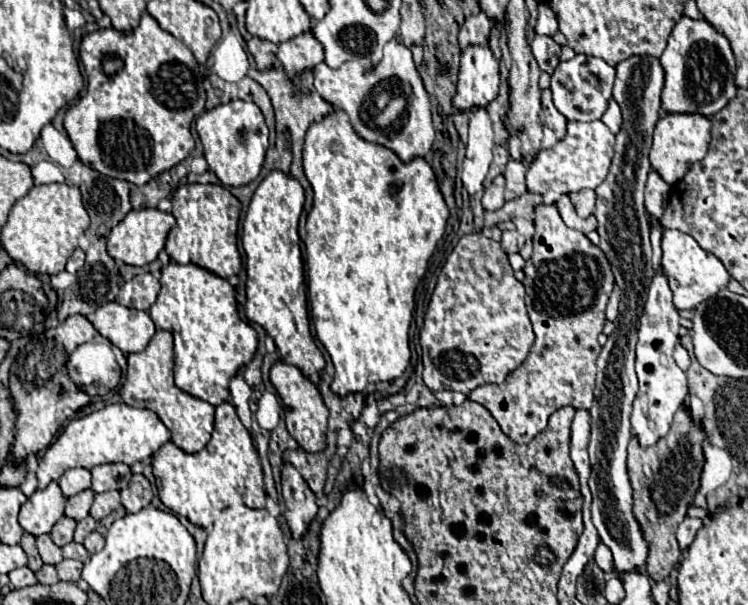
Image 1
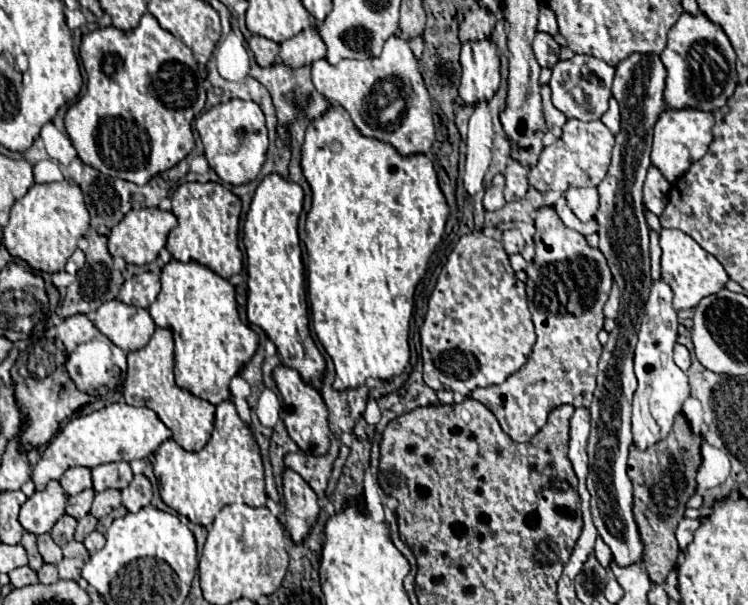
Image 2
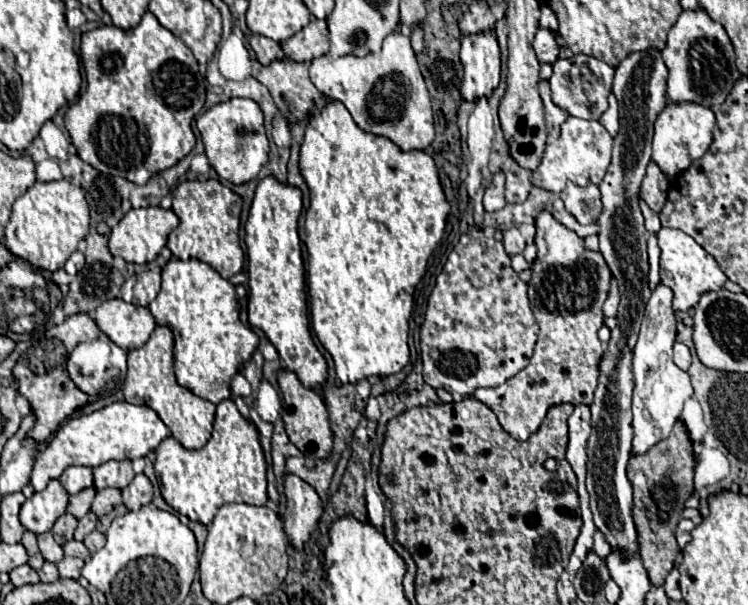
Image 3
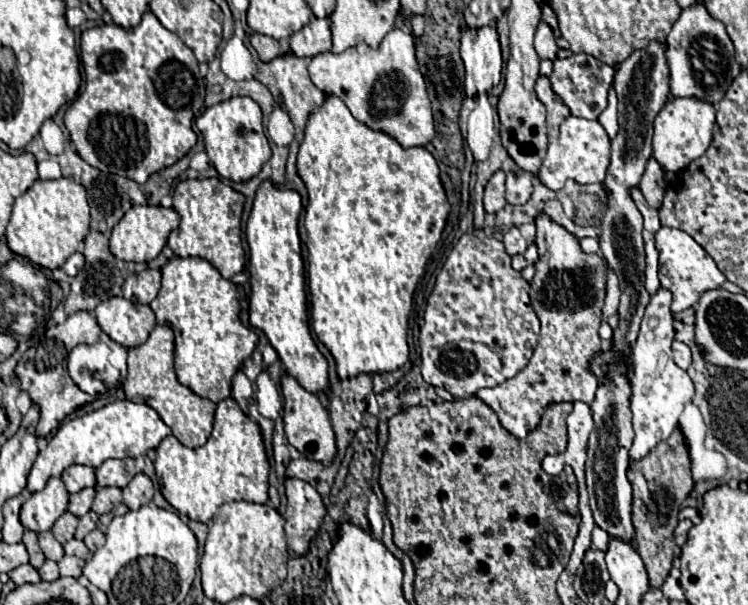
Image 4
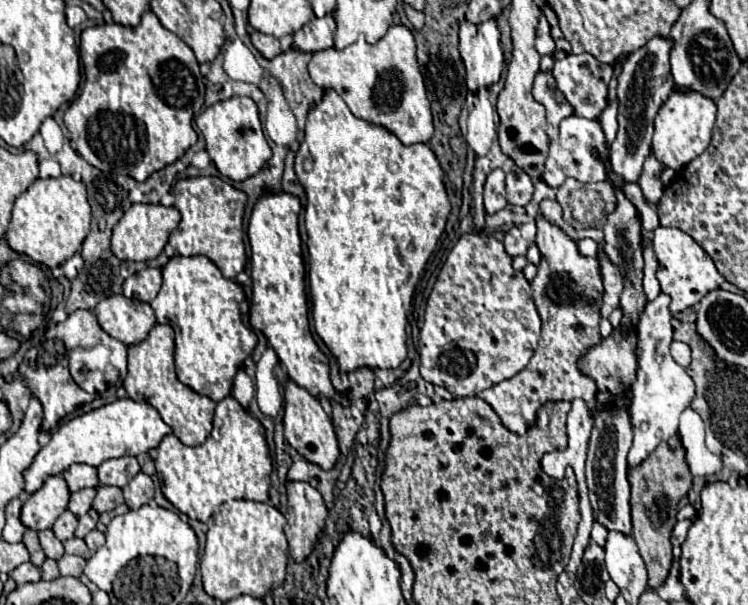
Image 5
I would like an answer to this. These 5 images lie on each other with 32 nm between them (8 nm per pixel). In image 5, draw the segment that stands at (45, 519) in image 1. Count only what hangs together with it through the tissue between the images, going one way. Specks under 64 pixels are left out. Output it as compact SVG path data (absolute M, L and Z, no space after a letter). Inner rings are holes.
M50 476L22 506L22 524L30 530L48 530L68 506L68 486L62 476Z

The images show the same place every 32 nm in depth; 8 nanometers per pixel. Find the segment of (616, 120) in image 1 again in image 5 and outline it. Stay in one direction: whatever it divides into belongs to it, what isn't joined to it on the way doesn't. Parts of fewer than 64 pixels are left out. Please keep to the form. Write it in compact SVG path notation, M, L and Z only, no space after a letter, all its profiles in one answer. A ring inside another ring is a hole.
M610 88L610 98L608 98L610 102L608 102L608 108L600 114L600 118L598 118L598 122L600 122L600 126L602 126L602 130L604 130L604 134L606 134L606 140L608 140L608 144L614 140L614 134L616 134L616 130L618 130L618 122L616 122L616 108L614 108L614 96L612 96L612 88Z

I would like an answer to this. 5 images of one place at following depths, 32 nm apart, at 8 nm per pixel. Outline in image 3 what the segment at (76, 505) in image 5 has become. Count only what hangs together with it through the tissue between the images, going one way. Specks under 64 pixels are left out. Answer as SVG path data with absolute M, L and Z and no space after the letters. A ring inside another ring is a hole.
M86 488L86 490L82 490L80 494L70 496L70 502L68 502L66 512L72 514L74 518L78 518L78 520L84 518L84 516L90 512L90 506L92 506L92 500L94 500L94 494L96 494L94 488Z

